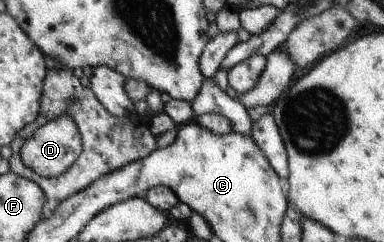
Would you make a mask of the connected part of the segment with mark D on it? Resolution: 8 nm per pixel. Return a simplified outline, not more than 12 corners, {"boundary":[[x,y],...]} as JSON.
{"boundary":[[69,115],[39,127],[20,158],[40,177],[57,177],[81,153]]}

